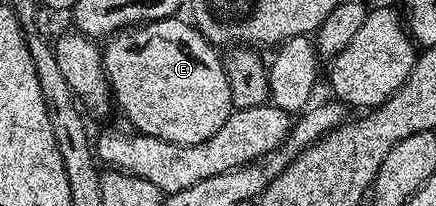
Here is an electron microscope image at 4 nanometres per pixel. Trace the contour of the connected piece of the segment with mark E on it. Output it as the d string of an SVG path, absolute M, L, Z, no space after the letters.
M170 18L150 20L144 26L122 30L106 39L103 44L105 76L109 79L112 99L121 107L121 112L134 124L142 136L154 136L172 144L198 144L235 110L231 102L231 86L225 73L225 66L218 49L210 44L188 19Z

